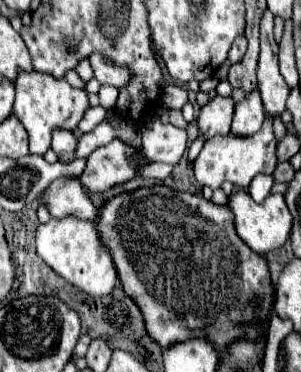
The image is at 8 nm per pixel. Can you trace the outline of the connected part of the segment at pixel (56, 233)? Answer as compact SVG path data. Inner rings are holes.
M51 218L47 224L37 228L37 254L57 276L79 288L89 298L103 298L115 290L117 270L111 256L99 246L99 236L93 222L79 218Z

